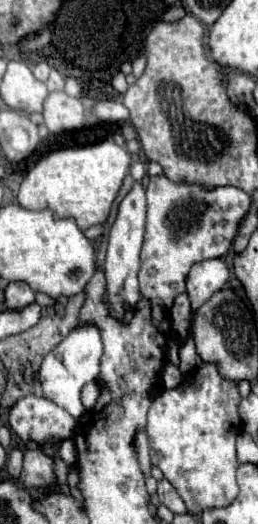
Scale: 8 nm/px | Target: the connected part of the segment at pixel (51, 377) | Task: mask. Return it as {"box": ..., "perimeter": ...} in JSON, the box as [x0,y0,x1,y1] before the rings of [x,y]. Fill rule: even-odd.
{"box":[38,325,102,419],"perimeter":[[[86,325],[70,331],[70,335],[46,355],[46,359],[40,365],[38,379],[42,387],[42,395],[56,403],[58,407],[66,409],[74,419],[80,419],[84,415],[84,407],[80,401],[80,389],[88,381],[96,381],[100,373],[100,355],[102,355],[102,339],[96,325]]]}

